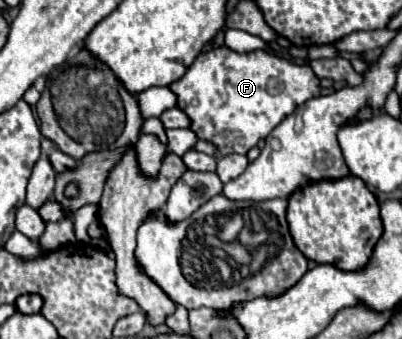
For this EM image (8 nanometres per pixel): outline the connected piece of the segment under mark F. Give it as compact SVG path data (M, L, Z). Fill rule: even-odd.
M227 46L199 54L187 68L187 74L167 88L177 96L177 108L191 120L189 128L195 136L211 142L219 156L247 154L299 104L323 94L319 78L309 66L297 66L265 50L239 54ZM261 62L267 62L267 66ZM271 84L277 88L273 90Z

